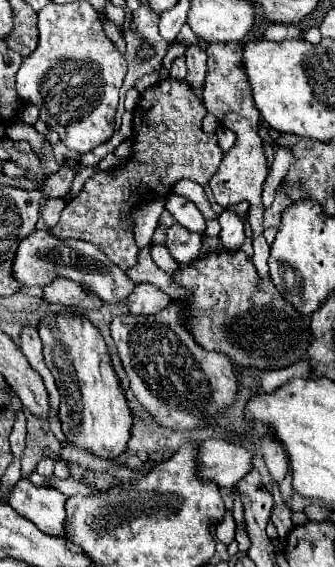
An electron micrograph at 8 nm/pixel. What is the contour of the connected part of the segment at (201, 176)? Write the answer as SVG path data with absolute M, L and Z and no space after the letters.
M167 77L155 83L153 87L145 89L137 101L137 107L133 109L133 149L129 163L113 167L109 171L99 171L93 177L89 177L83 185L83 191L67 201L59 225L51 229L53 235L57 239L85 239L97 245L101 251L105 251L105 255L111 257L111 261L119 265L123 271L131 269L137 263L139 253L133 237L131 211L153 199L167 197L179 179L191 179L199 185L207 185L223 159L223 149L217 143L217 135L215 133L207 135L201 129L205 115L207 115L205 105L197 99L193 89L185 81Z

